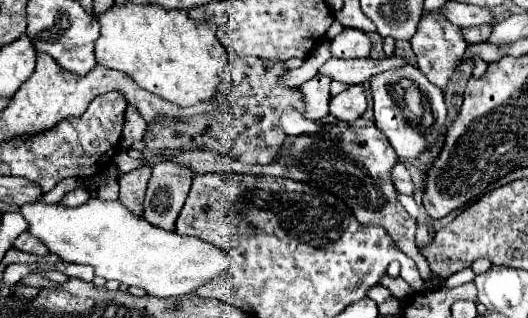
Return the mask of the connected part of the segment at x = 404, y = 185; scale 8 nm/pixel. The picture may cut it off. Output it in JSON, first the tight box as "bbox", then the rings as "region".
{"bbox":[392,162,414,196],"region":[[[400,162],[396,164],[396,168],[392,170],[392,182],[394,182],[394,186],[398,188],[400,194],[408,194],[408,196],[412,196],[414,188],[412,188],[410,172],[408,172],[408,168],[406,168],[404,164],[400,164]]]}

